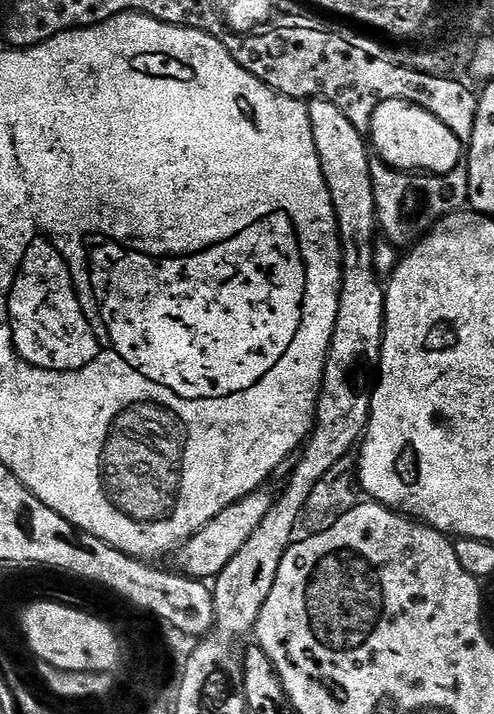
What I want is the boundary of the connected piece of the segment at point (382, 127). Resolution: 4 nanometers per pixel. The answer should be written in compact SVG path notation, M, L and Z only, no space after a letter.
M388 100L377 106L368 136L379 161L402 174L448 175L464 154L464 144L446 124L424 108L404 100Z

